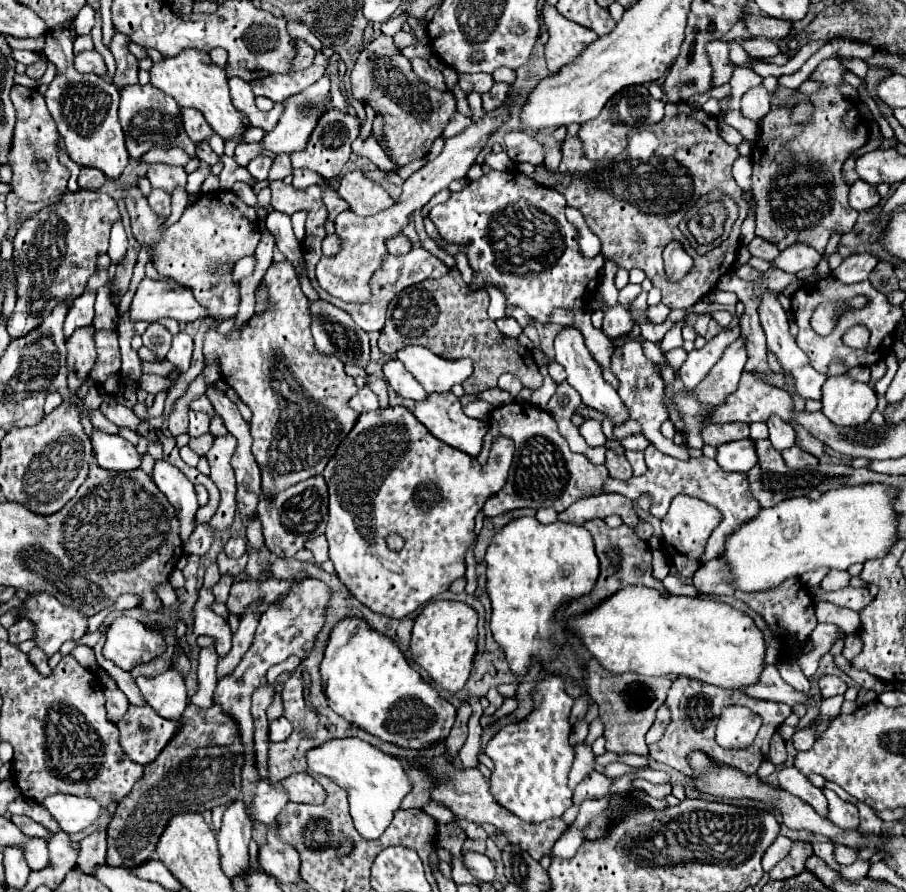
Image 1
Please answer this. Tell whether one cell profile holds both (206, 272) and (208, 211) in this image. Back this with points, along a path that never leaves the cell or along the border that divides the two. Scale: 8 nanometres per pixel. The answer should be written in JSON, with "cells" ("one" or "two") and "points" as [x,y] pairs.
{"cells":"one","points":[[209,242]]}

